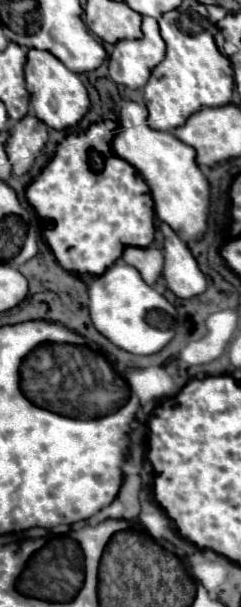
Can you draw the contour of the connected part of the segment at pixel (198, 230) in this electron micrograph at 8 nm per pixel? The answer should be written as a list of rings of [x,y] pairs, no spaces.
[[[112,98],[112,102],[118,104],[118,128],[112,138],[114,154],[142,174],[154,198],[154,212],[162,222],[166,222],[184,242],[194,242],[202,238],[208,220],[210,188],[204,174],[194,162],[194,148],[186,146],[170,132],[152,130],[146,124],[146,108],[142,104],[126,98]]]

